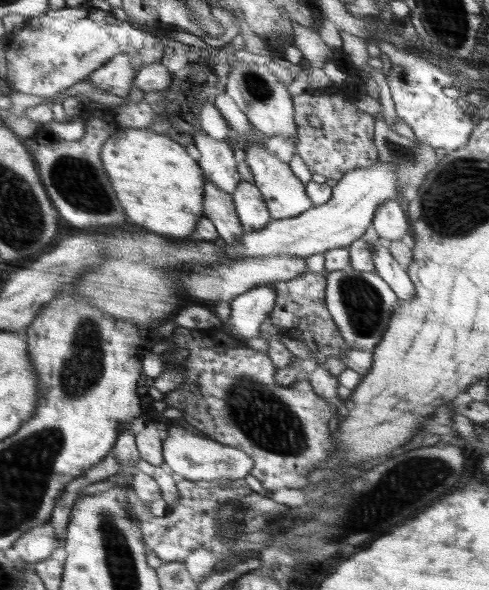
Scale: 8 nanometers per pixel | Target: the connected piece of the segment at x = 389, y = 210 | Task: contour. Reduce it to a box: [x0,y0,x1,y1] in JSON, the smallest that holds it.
[371,199,411,241]

